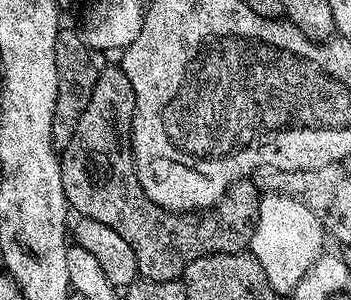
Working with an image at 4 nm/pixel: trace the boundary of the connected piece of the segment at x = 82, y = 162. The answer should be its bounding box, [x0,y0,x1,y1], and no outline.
[61,64,261,281]

